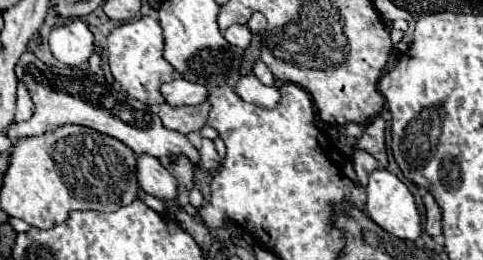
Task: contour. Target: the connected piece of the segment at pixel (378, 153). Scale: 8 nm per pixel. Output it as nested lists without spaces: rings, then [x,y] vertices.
[[[375,117],[375,119],[367,125],[367,129],[365,129],[363,137],[359,139],[357,147],[363,149],[363,151],[367,151],[367,153],[371,153],[371,155],[381,163],[381,167],[387,167],[387,151],[385,151],[385,121],[383,121],[381,117]]]

